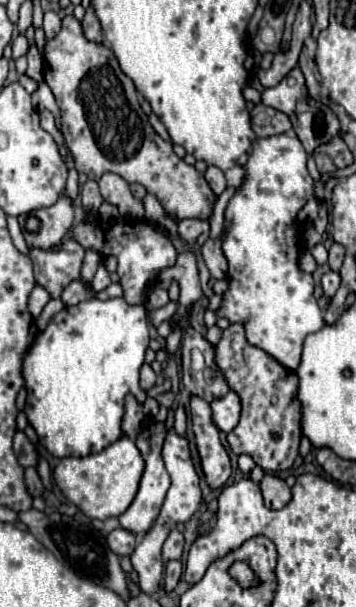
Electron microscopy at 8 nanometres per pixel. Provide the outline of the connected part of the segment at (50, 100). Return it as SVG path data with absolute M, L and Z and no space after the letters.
M40 83L38 89L32 93L32 103L38 107L38 109L50 109L54 115L56 115L56 125L60 127L60 113L58 113L58 105L54 101L54 95L50 91L50 87L46 83Z

